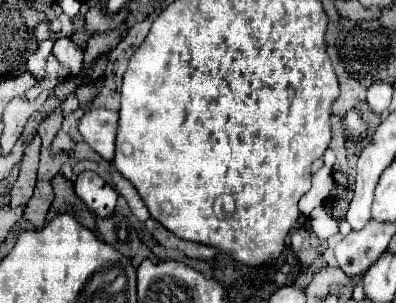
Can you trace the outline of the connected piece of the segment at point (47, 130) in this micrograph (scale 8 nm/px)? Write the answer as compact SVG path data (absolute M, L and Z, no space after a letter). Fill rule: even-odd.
M55 108L55 110L53 110L53 112L51 112L43 122L41 122L41 126L39 126L39 136L41 136L41 140L43 140L43 146L45 146L45 148L53 142L55 134L59 132L63 118L65 118L63 110L61 110L61 108Z

